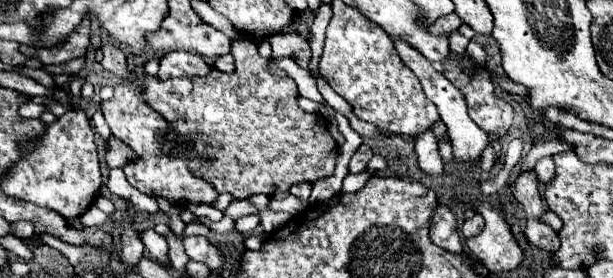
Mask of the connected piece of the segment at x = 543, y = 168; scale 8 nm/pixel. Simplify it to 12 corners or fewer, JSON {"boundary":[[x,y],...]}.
{"boundary":[[551,157],[537,161],[535,173],[541,183],[553,181],[555,165]]}

